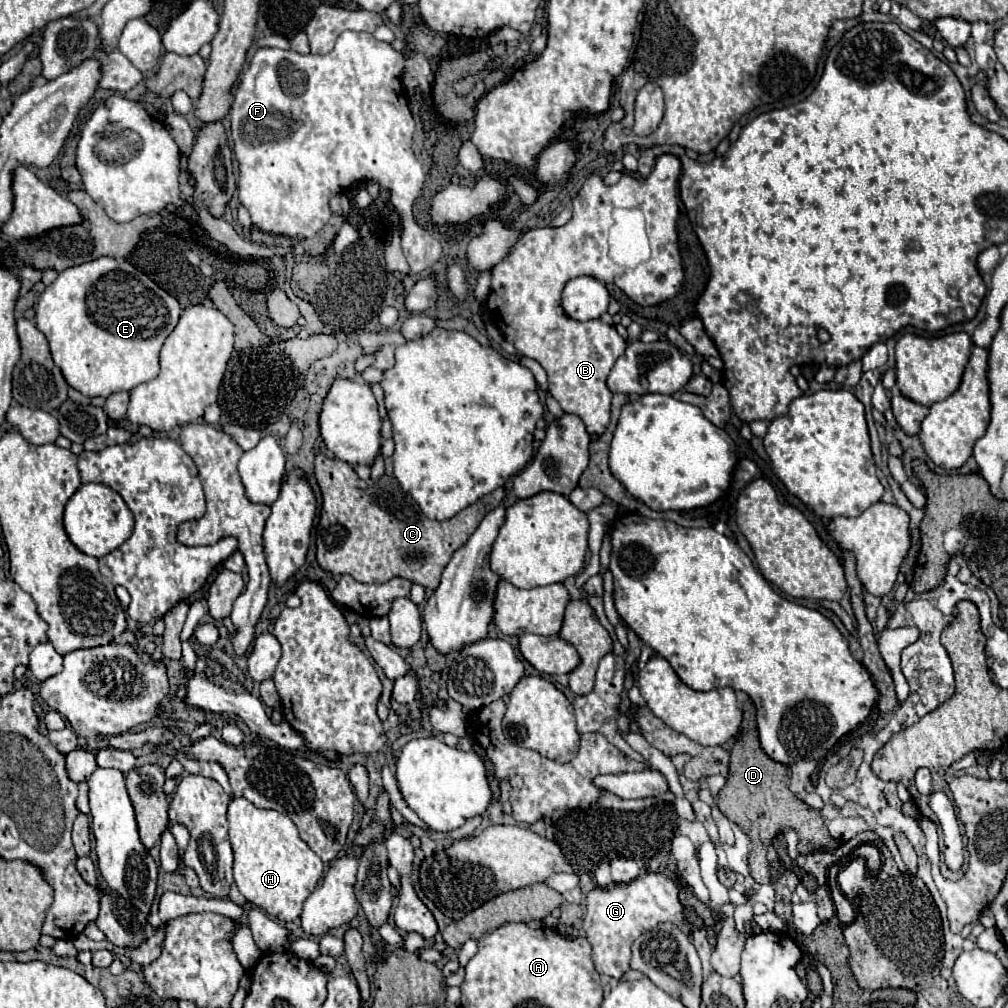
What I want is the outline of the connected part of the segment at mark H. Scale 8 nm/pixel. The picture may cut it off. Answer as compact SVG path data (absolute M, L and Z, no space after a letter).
M232 798L228 824L234 850L234 884L242 896L278 922L290 924L298 920L304 900L314 892L322 876L322 860L300 840L294 822L276 810L260 810L244 798Z

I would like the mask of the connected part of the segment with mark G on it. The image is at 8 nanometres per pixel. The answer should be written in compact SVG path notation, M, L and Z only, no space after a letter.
M648 872L638 876L628 884L610 884L606 888L594 886L586 894L586 918L584 932L592 946L592 962L598 974L606 974L614 980L622 980L624 972L630 968L632 958L632 942L658 926L660 922L672 922L680 928L690 942L694 942L694 934L686 924L684 904L680 900L680 890L674 878L668 872Z

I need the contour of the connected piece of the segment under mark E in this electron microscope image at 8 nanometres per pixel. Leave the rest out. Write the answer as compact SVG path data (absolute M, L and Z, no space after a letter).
M108 256L60 272L58 278L40 294L34 310L36 328L46 336L56 366L62 370L66 382L88 398L106 398L120 390L128 392L158 376L158 352L180 318L180 304L176 298L164 292L130 262Z

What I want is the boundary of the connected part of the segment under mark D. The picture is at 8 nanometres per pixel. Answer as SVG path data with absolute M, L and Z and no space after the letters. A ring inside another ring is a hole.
M752 702L744 704L744 720L740 726L740 734L730 752L730 772L726 778L726 786L718 794L716 804L730 822L736 822L744 830L744 834L752 838L752 852L748 858L748 868L750 868L750 876L758 884L770 882L770 872L766 866L766 850L779 832L787 830L798 832L800 854L830 850L838 846L838 842L830 838L820 814L808 804L804 804L802 800L798 800L788 790L788 768L774 762L760 748L758 730L756 730L756 712L754 712ZM754 796L760 796L760 798L754 798ZM740 804L742 804L742 810L740 810Z

